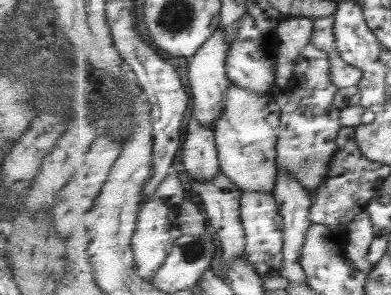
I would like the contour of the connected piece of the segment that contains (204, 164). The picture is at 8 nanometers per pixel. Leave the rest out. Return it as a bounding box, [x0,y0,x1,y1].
[181,116,222,182]

